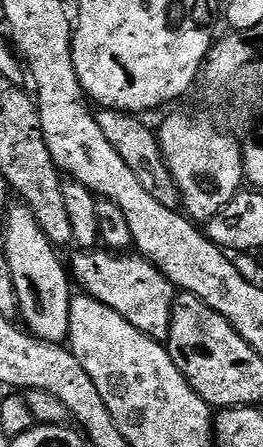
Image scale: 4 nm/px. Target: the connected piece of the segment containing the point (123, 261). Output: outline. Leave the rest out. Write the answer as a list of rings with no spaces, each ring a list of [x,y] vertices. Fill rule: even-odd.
[[[76,249],[73,252],[72,263],[70,259],[70,275],[75,286],[83,294],[90,296],[94,301],[98,301],[110,309],[114,309],[114,313],[126,317],[126,321],[130,321],[130,325],[134,325],[134,329],[146,333],[146,337],[150,337],[159,343],[164,343],[167,340],[172,306],[178,291],[177,288],[173,287],[172,282],[149,259],[144,258],[139,253],[117,253],[112,249]]]

